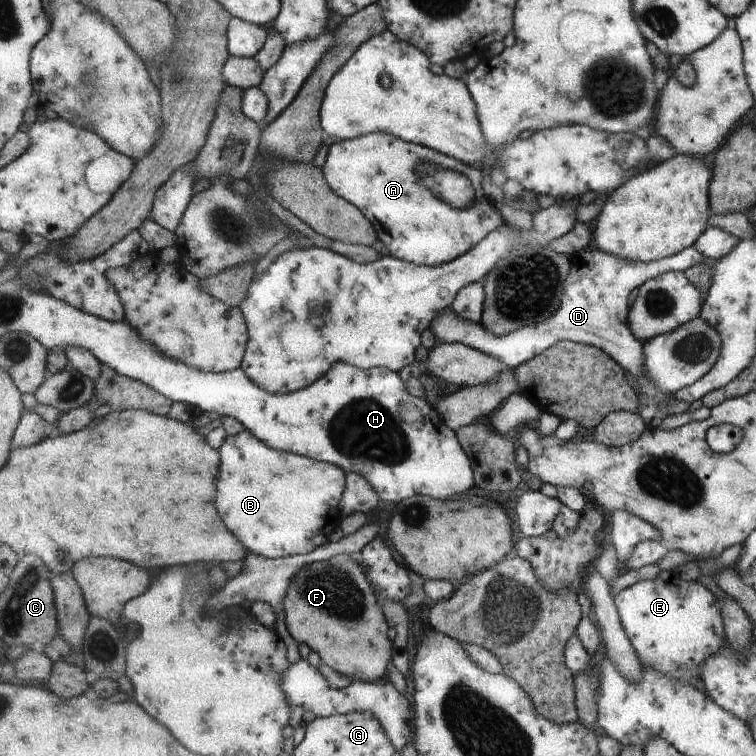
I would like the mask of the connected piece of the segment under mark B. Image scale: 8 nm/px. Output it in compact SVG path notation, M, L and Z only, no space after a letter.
M244 430L238 436L229 435L222 446L222 484L218 484L218 508L226 516L226 524L246 540L251 554L278 560L290 556L306 555L329 544L330 536L341 525L344 514L340 504L346 495L348 475L336 464L298 455L280 452L260 440L252 430Z

